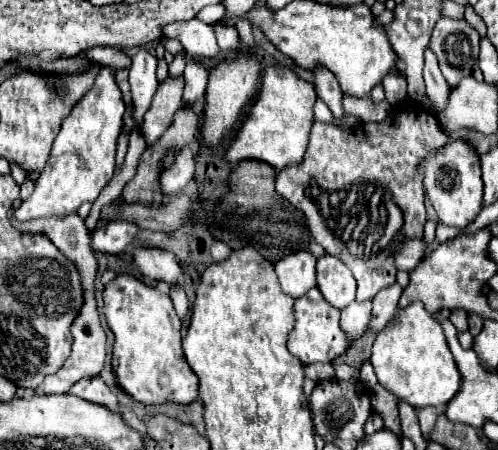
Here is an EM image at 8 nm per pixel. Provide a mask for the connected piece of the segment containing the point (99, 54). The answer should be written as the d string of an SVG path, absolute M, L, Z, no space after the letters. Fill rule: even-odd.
M92 47L80 53L82 57L88 59L88 63L96 65L108 65L112 69L124 69L130 65L130 57L124 51L116 51L110 47Z

